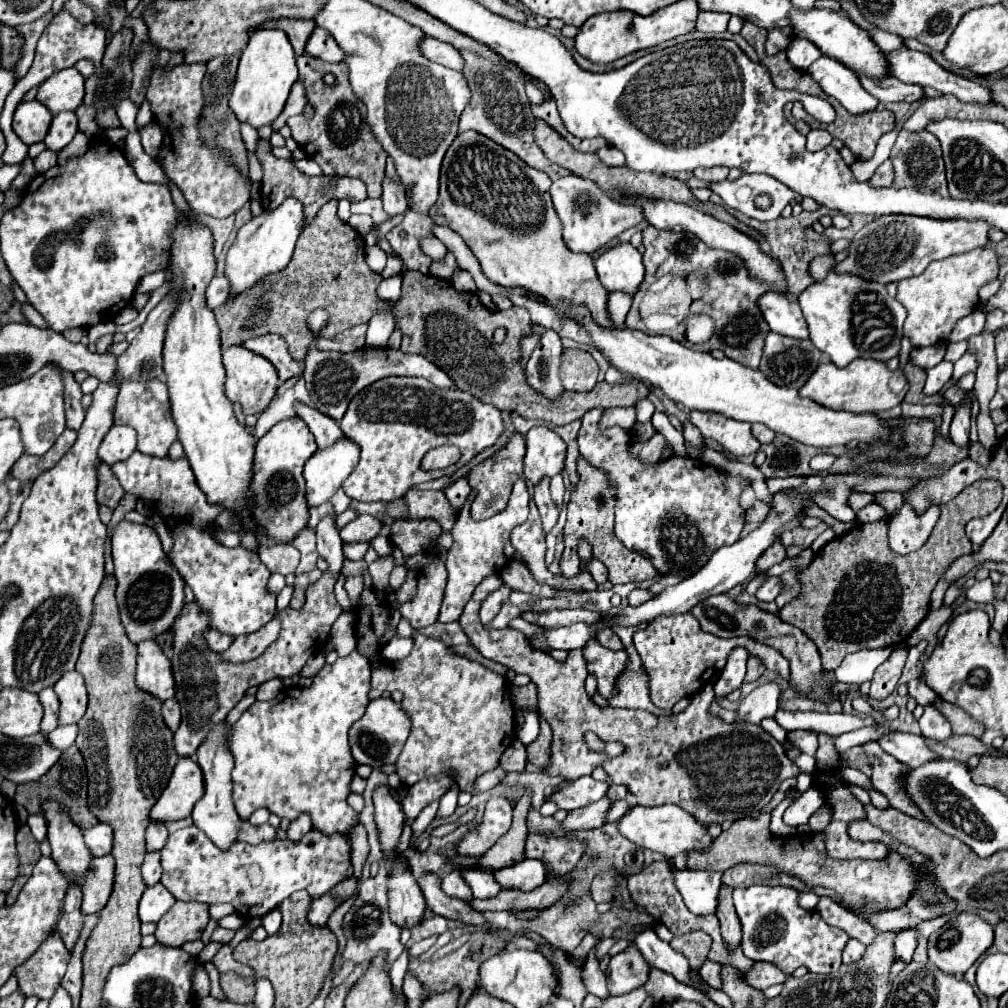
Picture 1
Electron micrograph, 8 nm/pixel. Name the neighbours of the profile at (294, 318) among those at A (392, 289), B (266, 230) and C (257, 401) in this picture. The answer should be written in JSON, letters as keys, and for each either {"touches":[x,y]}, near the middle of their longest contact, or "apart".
{"A":{"touches":[378,295]},"B":{"touches":[274,271]},"C":{"touches":[233,345]}}

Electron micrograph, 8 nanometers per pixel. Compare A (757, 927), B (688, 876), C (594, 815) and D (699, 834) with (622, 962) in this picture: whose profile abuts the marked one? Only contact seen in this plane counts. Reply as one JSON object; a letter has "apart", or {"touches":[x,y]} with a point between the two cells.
{"A":"apart","B":"apart","C":"apart","D":"apart"}

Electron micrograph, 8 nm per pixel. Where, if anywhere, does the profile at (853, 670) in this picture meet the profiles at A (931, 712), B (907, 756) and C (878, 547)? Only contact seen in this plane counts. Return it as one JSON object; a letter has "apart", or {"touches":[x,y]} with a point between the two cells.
{"A":"apart","B":"apart","C":{"touches":[859,650]}}

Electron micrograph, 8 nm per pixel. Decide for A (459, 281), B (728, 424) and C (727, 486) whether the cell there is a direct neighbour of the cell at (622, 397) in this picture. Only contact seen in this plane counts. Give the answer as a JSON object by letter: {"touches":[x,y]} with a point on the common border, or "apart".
{"A":{"touches":[459,291]},"B":"apart","C":{"touches":[590,409]}}

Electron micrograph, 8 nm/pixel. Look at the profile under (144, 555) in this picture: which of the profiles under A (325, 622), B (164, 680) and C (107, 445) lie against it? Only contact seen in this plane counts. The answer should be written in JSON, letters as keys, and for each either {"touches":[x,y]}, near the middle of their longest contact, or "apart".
{"A":{"touches":[178,617]},"B":{"touches":[145,640]},"C":"apart"}

